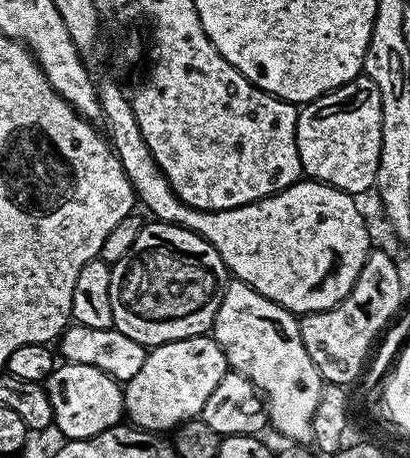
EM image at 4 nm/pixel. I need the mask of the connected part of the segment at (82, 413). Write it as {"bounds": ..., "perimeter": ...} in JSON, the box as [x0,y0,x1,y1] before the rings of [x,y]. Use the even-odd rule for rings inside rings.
{"bounds":[43,363,125,440],"perimeter":[[[57,363],[43,386],[48,391],[55,431],[64,440],[85,440],[94,438],[106,430],[116,427],[125,419],[124,390],[121,381],[98,370],[98,366],[85,364]]]}

